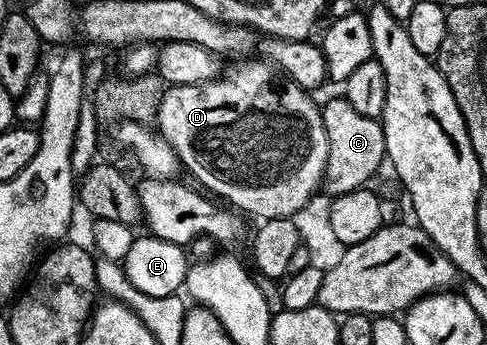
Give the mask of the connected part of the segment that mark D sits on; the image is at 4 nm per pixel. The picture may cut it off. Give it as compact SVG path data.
M251 57L246 61L236 63L236 67L227 67L222 77L211 79L207 83L194 83L193 85L181 85L180 87L174 85L168 86L166 90L164 90L163 99L160 101L157 131L160 135L163 135L165 141L172 146L172 149L179 156L180 164L182 164L186 170L187 167L191 170L192 177L196 179L194 182L196 184L204 183L204 185L208 187L206 190L210 192L212 196L220 195L221 198L228 199L228 201L223 201L230 204L232 208L238 209L244 216L256 215L256 220L259 221L264 219L292 218L308 203L316 187L318 189L322 182L328 159L328 126L323 121L320 104L318 102L315 103L310 98L312 96L306 90L303 90L298 84L292 82L286 72L276 67L274 63L268 62L260 57Z

